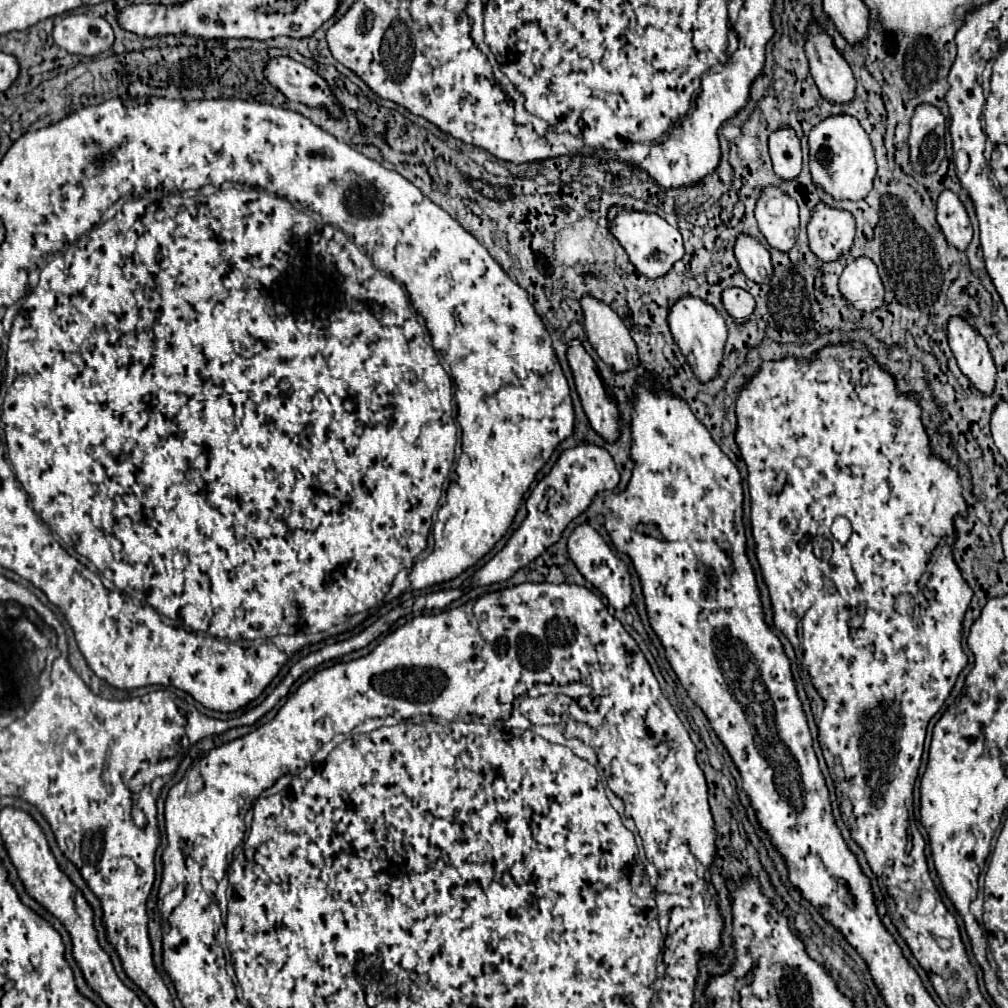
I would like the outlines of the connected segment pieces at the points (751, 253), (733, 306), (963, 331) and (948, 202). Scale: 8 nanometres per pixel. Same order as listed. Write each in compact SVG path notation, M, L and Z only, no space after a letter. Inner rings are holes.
M739 236L735 244L735 258L743 274L755 284L765 284L773 276L773 264L767 248L763 248L755 238Z
M729 288L723 292L723 306L737 324L745 324L755 310L755 300L741 288Z
M963 318L949 320L949 346L961 372L983 394L991 396L995 390L995 364L985 338L975 332Z
M951 190L941 192L941 196L937 200L935 220L941 228L941 232L945 234L945 238L949 240L949 244L953 244L953 248L957 248L961 252L967 250L971 236L973 236L973 228L971 228L971 222L967 218L963 204Z

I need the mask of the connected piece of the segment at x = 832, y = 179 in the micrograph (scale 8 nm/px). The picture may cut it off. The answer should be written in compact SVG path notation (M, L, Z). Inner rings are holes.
M831 116L819 122L809 134L809 168L813 184L825 188L833 200L863 200L873 190L875 158L865 130L853 116Z

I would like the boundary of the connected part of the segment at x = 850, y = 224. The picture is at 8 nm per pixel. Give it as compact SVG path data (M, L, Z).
M819 204L807 224L807 232L809 232L809 248L811 252L821 260L821 262L835 262L837 258L841 258L843 254L847 254L853 246L853 238L855 238L855 220L849 212L845 210L831 210L825 204Z

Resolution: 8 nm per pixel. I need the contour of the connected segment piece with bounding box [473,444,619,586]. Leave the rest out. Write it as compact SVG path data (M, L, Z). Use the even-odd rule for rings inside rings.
M581 444L577 448L565 450L551 468L551 472L531 492L527 500L527 516L517 528L517 532L511 536L511 540L501 552L497 552L483 568L473 574L473 586L487 586L493 582L509 580L517 570L525 568L529 562L533 562L535 558L545 554L553 544L557 544L571 520L591 506L597 492L617 488L617 484L619 472L605 448Z

